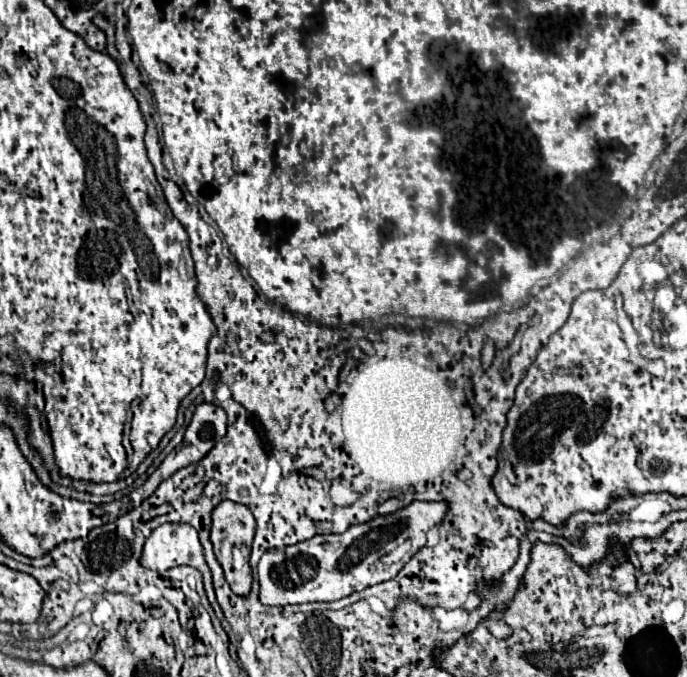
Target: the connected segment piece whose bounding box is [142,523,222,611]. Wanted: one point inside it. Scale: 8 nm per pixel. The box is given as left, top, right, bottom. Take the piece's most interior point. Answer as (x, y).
(172, 544)

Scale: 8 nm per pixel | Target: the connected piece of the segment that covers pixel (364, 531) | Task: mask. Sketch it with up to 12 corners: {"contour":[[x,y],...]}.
{"contour":[[446,501],[266,551],[260,601],[336,601],[394,579]]}

